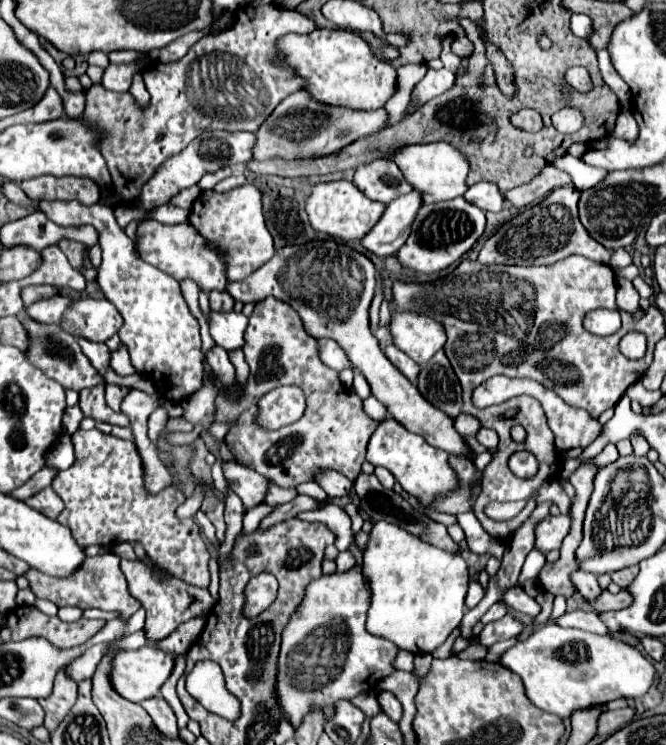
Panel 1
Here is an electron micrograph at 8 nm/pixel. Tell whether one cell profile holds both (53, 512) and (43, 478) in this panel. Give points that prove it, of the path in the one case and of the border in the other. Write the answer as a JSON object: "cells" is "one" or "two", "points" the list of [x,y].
{"cells":"two","points":[[25,501],[27,500],[27,498],[33,496],[33,494],[36,494],[37,492],[40,492],[43,488],[46,488],[47,486],[51,485]]}

